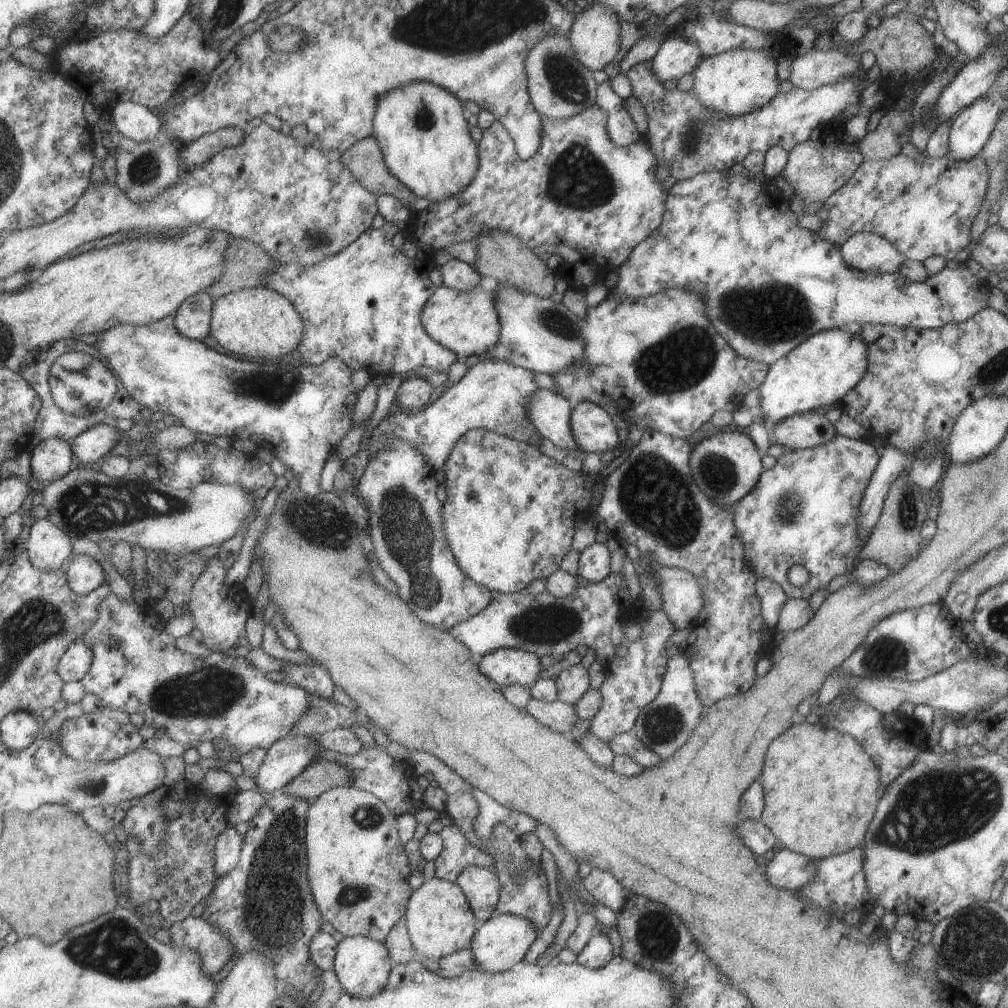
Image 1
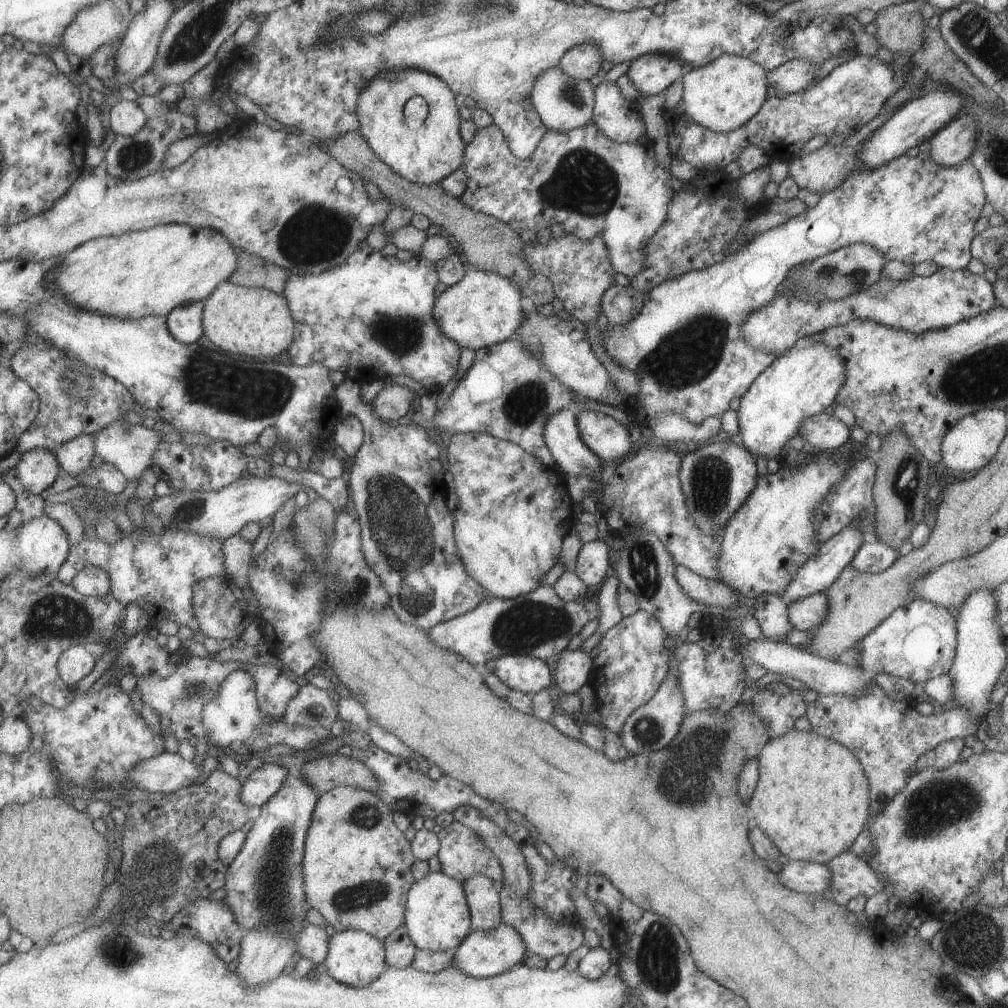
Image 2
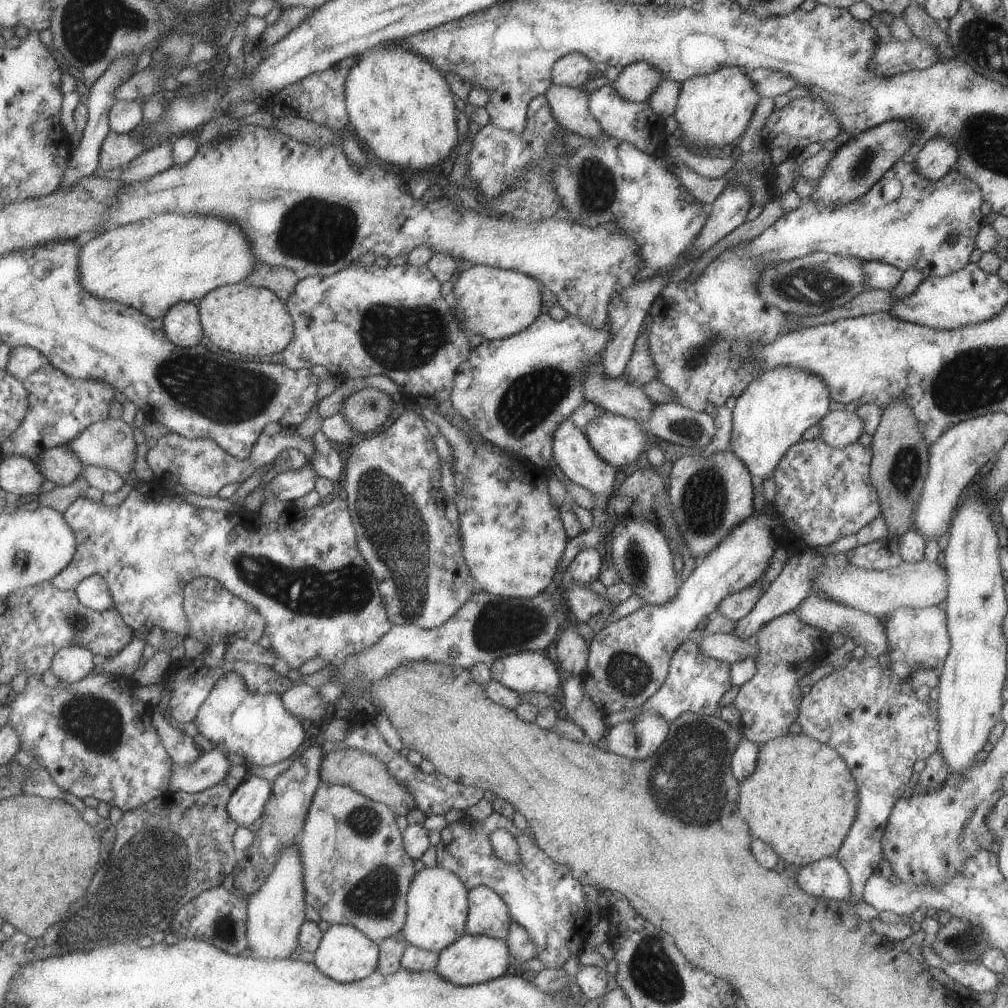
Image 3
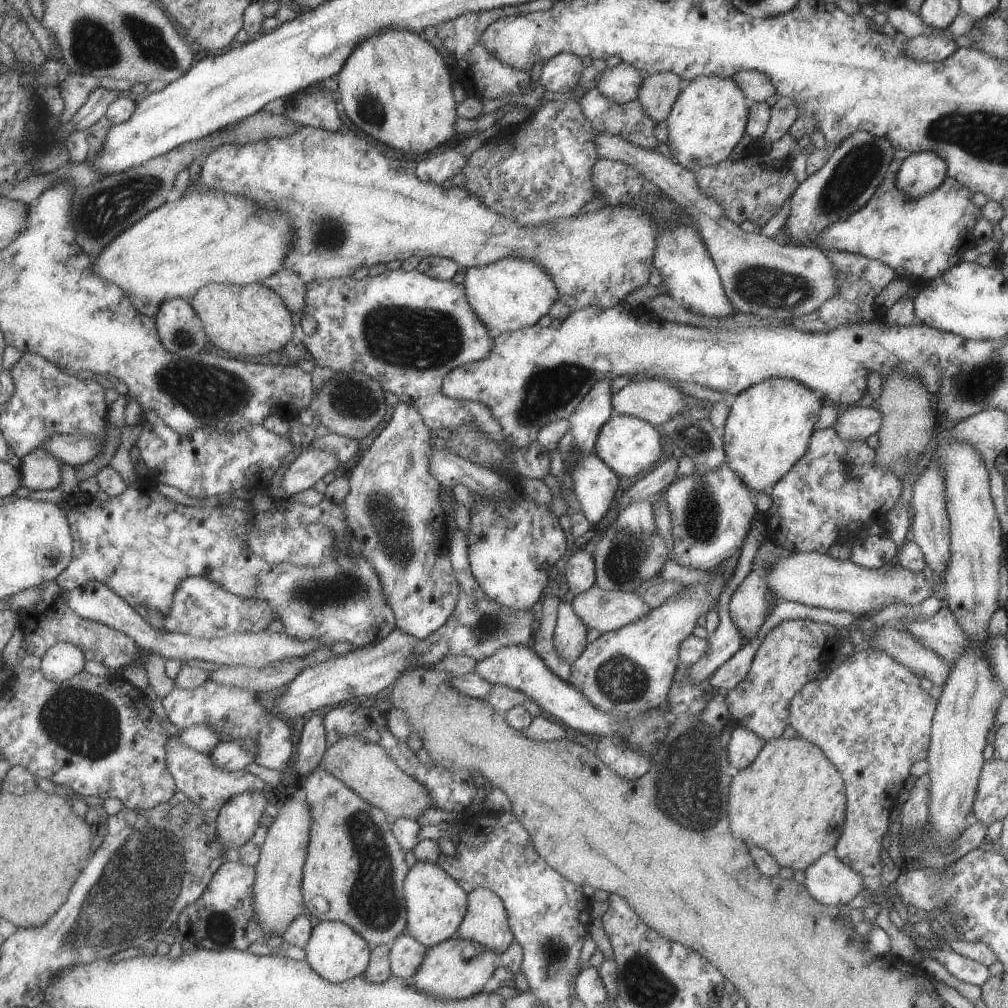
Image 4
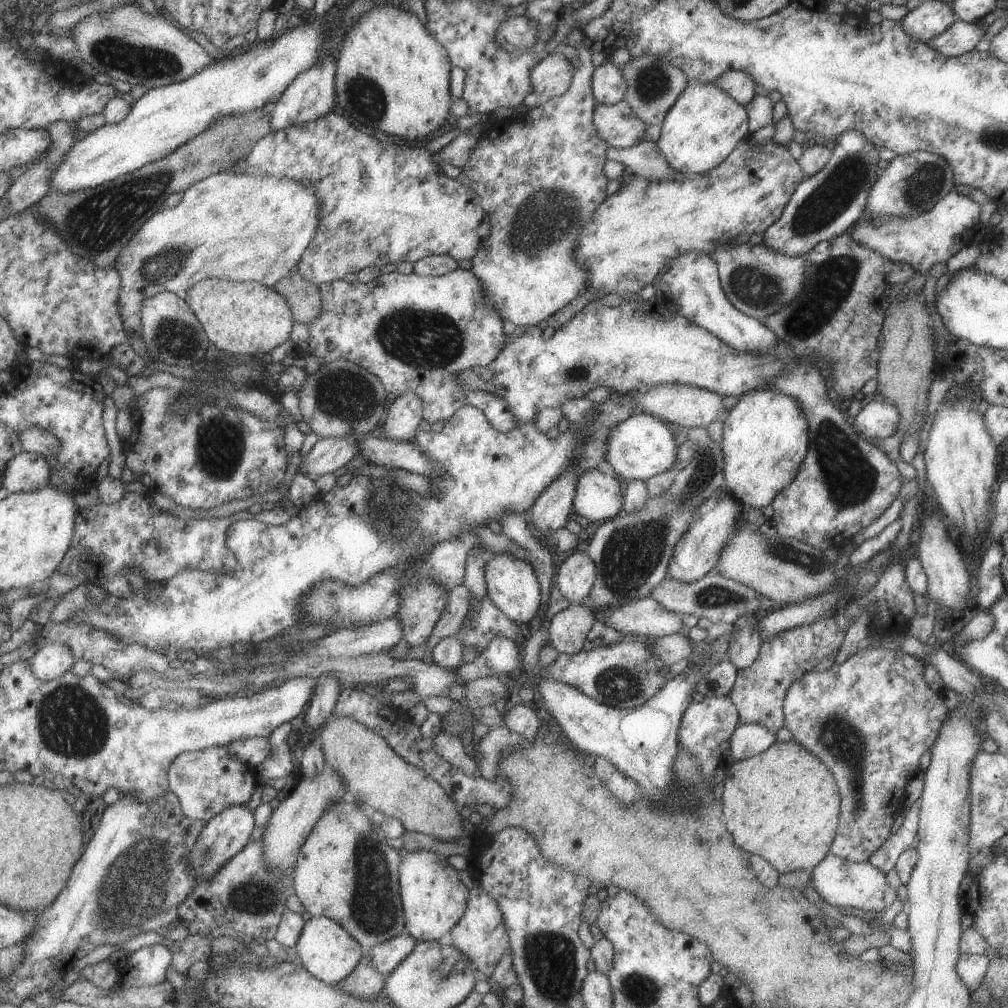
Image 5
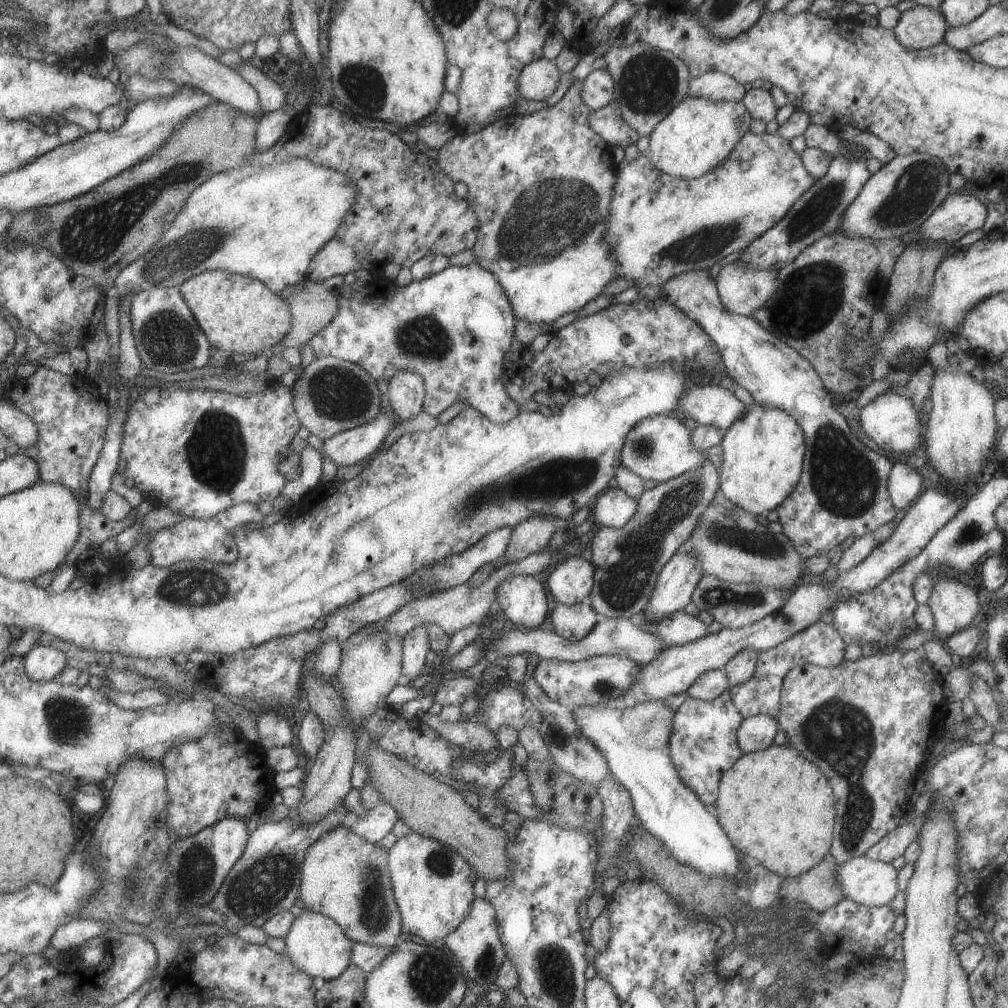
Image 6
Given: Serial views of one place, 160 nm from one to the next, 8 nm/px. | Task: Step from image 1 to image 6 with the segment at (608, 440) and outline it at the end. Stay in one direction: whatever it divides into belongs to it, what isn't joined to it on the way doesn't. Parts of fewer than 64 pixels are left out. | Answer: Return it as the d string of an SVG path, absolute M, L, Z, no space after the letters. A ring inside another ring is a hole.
M661 414L642 418L627 431L620 450L620 465L644 481L662 483L694 469L705 457L691 446L690 430L677 415Z

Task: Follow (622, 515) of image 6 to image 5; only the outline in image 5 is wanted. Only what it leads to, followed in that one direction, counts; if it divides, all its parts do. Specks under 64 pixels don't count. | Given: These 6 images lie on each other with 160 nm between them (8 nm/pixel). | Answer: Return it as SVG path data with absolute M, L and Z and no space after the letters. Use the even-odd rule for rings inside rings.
M605 461L584 470L576 482L573 515L600 524L613 518L622 508L622 482Z

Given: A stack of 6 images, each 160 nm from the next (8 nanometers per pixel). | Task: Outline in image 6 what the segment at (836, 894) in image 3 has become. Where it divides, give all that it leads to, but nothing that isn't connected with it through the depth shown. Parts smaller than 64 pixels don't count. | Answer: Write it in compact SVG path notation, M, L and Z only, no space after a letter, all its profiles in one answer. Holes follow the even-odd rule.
M861 855L839 863L834 877L843 899L866 907L880 907L887 905L898 892L897 872L890 863Z

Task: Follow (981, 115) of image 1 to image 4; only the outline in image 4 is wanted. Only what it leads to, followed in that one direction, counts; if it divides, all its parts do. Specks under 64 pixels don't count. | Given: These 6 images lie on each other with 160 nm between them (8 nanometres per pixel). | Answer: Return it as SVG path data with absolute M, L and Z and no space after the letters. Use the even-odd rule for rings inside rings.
M933 151L910 153L903 159L896 172L896 187L905 193L909 200L922 197L922 194L931 192L943 182L946 177L946 165L946 162Z

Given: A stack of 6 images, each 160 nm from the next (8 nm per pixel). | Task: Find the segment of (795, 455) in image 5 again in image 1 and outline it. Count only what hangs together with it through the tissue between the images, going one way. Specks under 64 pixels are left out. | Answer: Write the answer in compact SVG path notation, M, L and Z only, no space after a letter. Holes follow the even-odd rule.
M837 328L818 331L768 367L765 379L757 388L759 404L754 412L763 419L769 429L770 425L777 424L779 420L789 418L793 414L820 411L820 409L836 404L839 398L851 390L865 374L866 367L867 348L865 348L865 342L859 338L859 334L849 334Z

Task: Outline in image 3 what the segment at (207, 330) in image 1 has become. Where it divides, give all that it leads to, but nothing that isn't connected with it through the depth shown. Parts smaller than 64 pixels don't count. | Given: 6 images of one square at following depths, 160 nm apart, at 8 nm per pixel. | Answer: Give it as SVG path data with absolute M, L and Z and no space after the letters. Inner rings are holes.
M182 302L171 307L164 318L167 336L177 346L194 347L206 336L200 308L194 302Z

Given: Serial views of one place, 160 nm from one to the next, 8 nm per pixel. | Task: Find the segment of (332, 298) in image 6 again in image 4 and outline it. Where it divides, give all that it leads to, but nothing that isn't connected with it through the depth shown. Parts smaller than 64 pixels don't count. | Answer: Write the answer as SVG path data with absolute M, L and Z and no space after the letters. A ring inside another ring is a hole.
M281 267L270 277L264 278L259 284L274 290L291 313L298 311L304 305L306 286L297 274L285 267Z

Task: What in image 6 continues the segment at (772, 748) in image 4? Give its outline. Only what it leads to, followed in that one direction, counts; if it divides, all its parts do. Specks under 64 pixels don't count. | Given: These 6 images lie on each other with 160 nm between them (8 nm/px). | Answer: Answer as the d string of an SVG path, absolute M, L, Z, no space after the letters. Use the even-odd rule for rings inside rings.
M771 744L765 750L742 754L722 775L715 808L717 820L733 846L756 858L765 868L782 879L807 872L829 854L836 800L817 766L807 762L789 745Z

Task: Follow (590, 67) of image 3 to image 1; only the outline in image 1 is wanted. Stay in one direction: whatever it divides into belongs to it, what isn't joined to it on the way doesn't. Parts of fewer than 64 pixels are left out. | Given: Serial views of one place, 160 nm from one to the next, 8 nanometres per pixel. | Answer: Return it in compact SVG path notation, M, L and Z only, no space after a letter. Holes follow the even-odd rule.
M589 4L586 9L575 15L568 38L571 42L571 48L573 48L573 54L575 54L575 60L583 68L591 70L591 72L603 70L620 50L619 20L617 18L615 12L603 4Z

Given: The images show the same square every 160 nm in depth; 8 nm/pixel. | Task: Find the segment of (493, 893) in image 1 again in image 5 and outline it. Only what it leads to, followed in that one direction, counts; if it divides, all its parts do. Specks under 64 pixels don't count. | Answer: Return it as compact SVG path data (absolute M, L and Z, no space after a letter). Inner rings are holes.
M478 884L468 890L463 916L451 927L444 940L469 958L479 978L490 977L500 956L509 950L501 911L497 903Z

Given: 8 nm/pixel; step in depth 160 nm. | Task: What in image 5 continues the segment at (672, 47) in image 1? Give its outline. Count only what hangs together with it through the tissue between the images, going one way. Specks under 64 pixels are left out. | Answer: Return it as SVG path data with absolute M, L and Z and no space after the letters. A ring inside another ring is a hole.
M610 61L593 69L590 83L595 102L612 105L624 100L626 82L623 73Z

